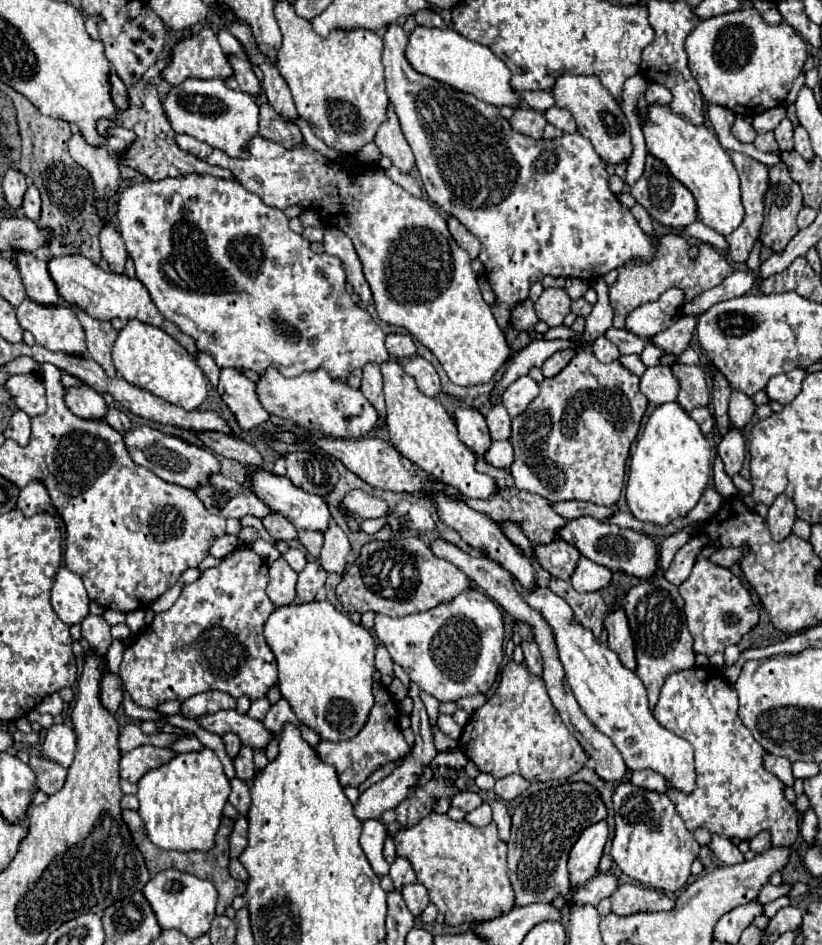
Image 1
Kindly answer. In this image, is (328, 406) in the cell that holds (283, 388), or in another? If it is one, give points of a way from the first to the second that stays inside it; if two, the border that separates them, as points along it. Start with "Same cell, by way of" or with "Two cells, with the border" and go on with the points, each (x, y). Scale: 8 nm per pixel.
Same cell, by way of (327, 405)

